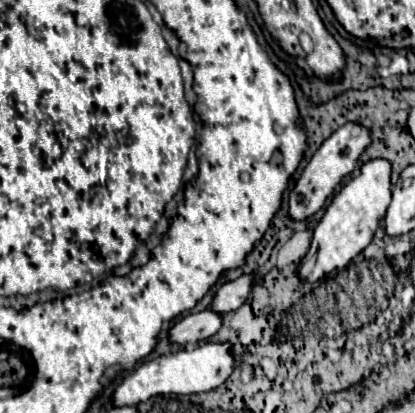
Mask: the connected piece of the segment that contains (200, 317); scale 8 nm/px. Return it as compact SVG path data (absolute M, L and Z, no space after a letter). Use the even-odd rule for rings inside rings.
M210 310L198 312L198 314L188 314L186 318L182 318L180 322L176 322L170 332L168 338L172 344L178 346L192 346L200 340L208 340L212 334L218 332L222 324L222 316Z

